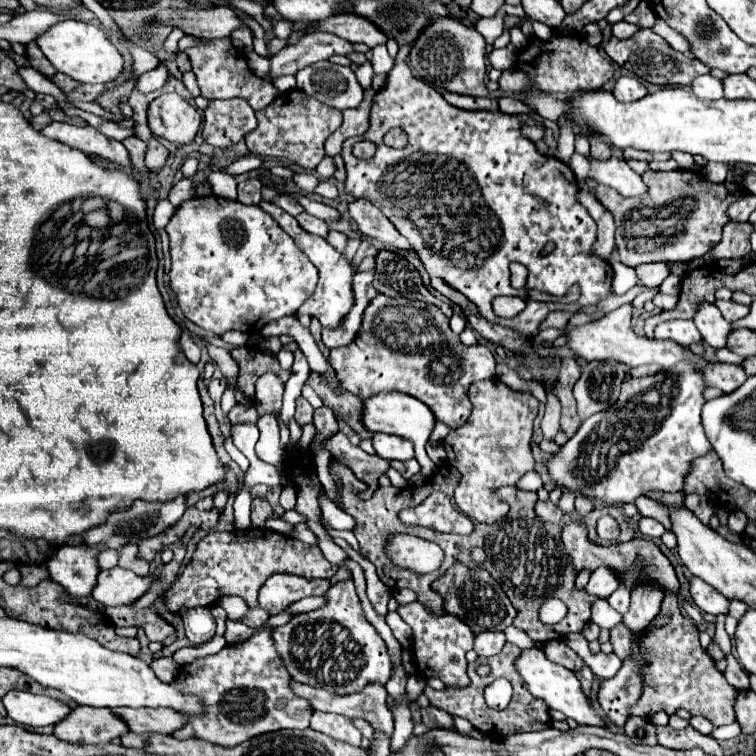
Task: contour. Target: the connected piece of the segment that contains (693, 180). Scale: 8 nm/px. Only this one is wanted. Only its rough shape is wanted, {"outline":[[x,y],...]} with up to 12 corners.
{"outline":[[698,172],[642,174],[646,194],[598,184],[620,262],[712,250],[740,196]]}

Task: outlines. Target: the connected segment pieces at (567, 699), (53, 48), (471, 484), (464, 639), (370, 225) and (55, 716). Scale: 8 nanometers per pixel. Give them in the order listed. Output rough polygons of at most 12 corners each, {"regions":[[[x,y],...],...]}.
{"regions":[[[540,648],[516,670],[528,690],[578,724],[606,726],[576,674]],[[66,20],[38,36],[58,72],[114,82],[122,54],[106,32]],[[496,378],[444,440],[468,518],[509,513],[496,490],[534,470],[538,400]],[[422,602],[400,606],[422,678],[466,686],[472,630]],[[354,200],[350,216],[360,232],[398,250],[406,238],[368,200]],[[10,690],[2,702],[14,722],[56,726],[72,712],[60,700]]]}

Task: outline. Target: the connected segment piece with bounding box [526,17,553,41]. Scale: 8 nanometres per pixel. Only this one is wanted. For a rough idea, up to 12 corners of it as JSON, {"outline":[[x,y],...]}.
{"outline":[[528,17],[533,33],[539,39],[547,41],[553,30],[544,23]]}

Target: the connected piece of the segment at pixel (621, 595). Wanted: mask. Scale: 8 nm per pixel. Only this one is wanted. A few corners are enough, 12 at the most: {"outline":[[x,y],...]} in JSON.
{"outline":[[618,588],[610,598],[610,606],[620,614],[628,612],[630,588]]}

